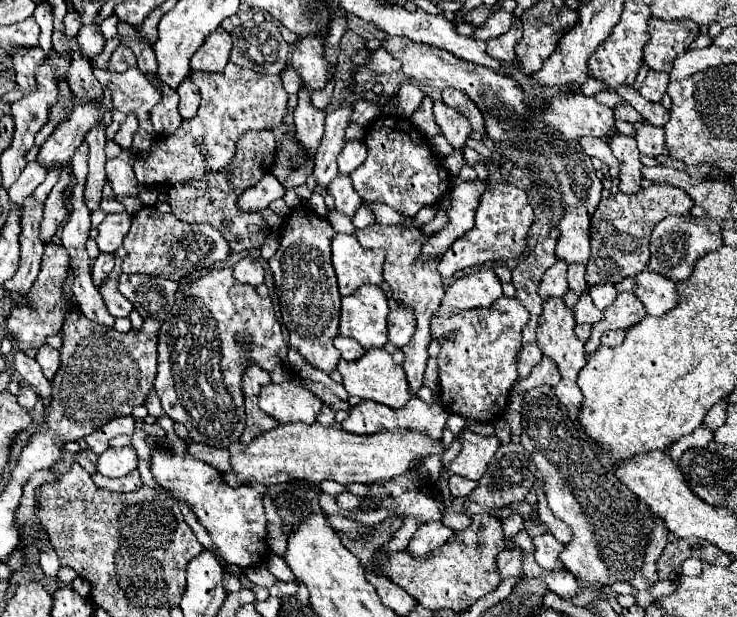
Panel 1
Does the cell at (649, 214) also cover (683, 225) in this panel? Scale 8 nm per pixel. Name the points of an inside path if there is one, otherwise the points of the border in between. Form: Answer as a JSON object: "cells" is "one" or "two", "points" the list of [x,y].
{"cells":"two","points":[[648,268],[651,256],[649,243],[652,232],[656,227],[656,224],[664,220],[664,218],[667,218],[671,215],[684,215],[690,213]]}

